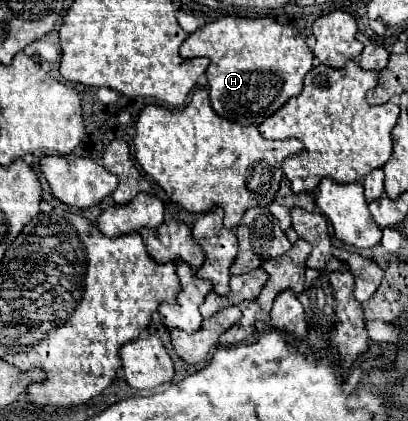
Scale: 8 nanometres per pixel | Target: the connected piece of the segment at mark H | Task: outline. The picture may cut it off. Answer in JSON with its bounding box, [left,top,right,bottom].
[179,17,313,125]

